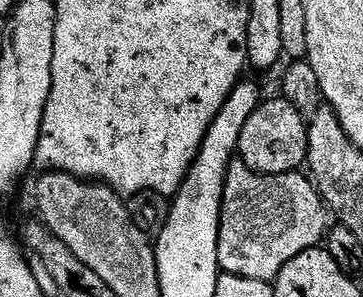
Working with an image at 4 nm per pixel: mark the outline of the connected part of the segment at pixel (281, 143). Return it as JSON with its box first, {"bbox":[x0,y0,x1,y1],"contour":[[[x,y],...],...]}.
{"bbox":[236,98,309,176],"contour":[[[284,98],[276,99],[262,99],[255,114],[247,118],[243,134],[239,134],[236,155],[260,176],[278,176],[298,171],[309,158],[309,126],[306,117],[301,116],[291,102]]]}

